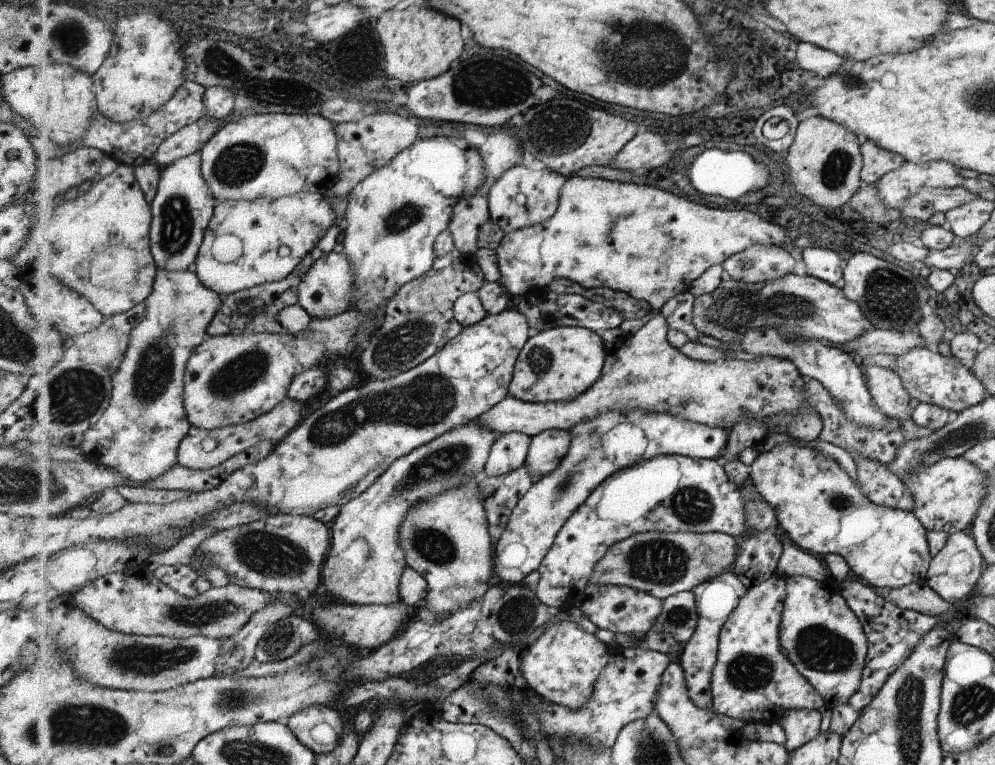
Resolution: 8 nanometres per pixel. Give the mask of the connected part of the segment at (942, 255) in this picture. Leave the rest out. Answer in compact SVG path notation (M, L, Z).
M973 234L965 239L956 239L950 247L944 250L932 249L922 262L930 270L936 268L957 272L964 264L972 261L975 252L977 252L977 246L974 244Z

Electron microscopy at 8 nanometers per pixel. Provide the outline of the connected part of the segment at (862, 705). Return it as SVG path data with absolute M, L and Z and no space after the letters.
M845 580L838 586L842 596L862 622L869 644L866 668L863 670L862 684L859 686L858 692L846 704L839 704L832 708L830 730L843 738L879 695L887 678L893 675L901 664L904 664L912 652L911 649L939 620L916 611L899 609L887 600L883 600L883 596L879 596L874 588L869 588L867 584L863 584L859 580Z

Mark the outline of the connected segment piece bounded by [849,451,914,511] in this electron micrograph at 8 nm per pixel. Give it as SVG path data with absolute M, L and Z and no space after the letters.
M852 451L849 454L857 465L861 490L875 505L903 511L913 511L914 501L905 484L891 475L881 462L861 457Z

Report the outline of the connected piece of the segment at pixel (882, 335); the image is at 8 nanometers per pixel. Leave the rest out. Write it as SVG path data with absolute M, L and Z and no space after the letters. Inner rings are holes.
M870 329L857 339L845 343L845 351L853 355L857 364L863 364L869 358L876 355L898 355L908 352L922 342L919 334L910 331L893 331L884 329Z

